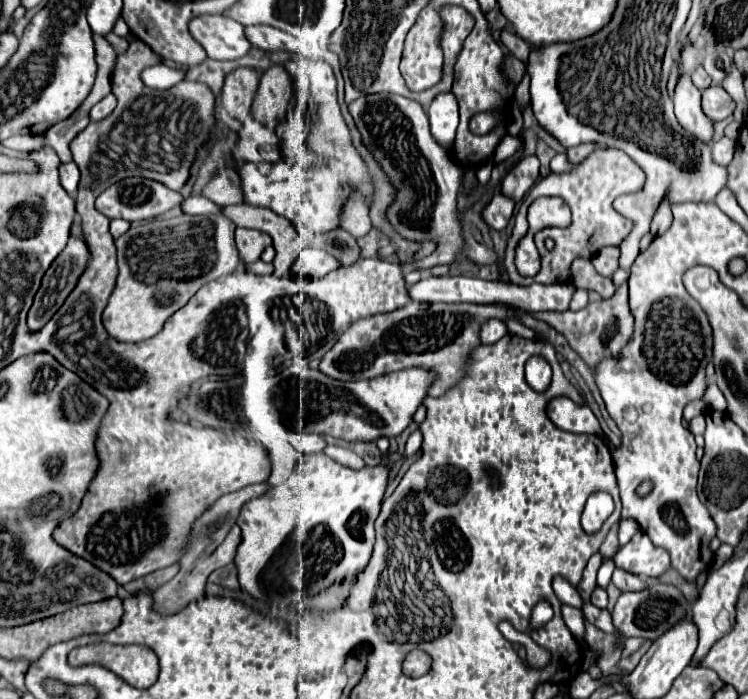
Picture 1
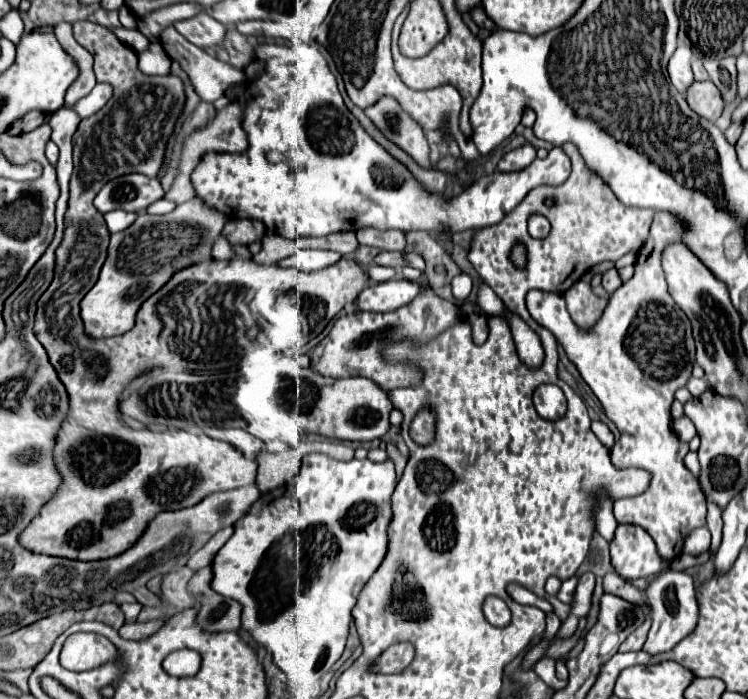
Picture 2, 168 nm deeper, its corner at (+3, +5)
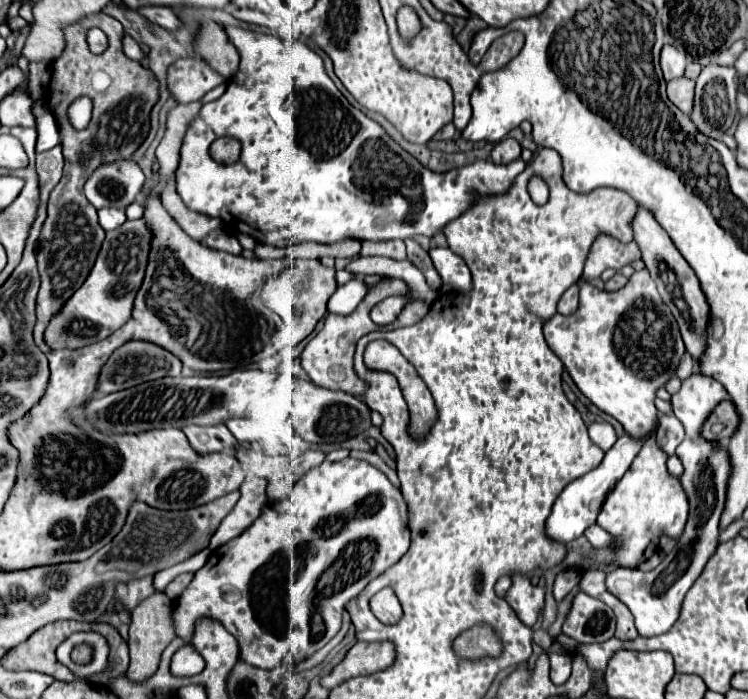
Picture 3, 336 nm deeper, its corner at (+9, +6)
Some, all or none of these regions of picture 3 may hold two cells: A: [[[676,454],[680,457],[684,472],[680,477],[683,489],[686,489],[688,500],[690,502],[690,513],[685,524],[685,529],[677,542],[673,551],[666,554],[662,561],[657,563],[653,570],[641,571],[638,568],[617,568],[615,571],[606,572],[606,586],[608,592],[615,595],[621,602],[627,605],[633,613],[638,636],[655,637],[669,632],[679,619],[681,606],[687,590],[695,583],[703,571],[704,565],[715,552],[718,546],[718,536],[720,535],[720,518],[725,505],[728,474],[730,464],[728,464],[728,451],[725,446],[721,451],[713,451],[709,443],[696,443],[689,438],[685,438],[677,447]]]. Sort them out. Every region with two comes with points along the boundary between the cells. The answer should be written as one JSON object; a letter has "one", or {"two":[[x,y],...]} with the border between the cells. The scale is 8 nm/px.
{"A":"one"}

